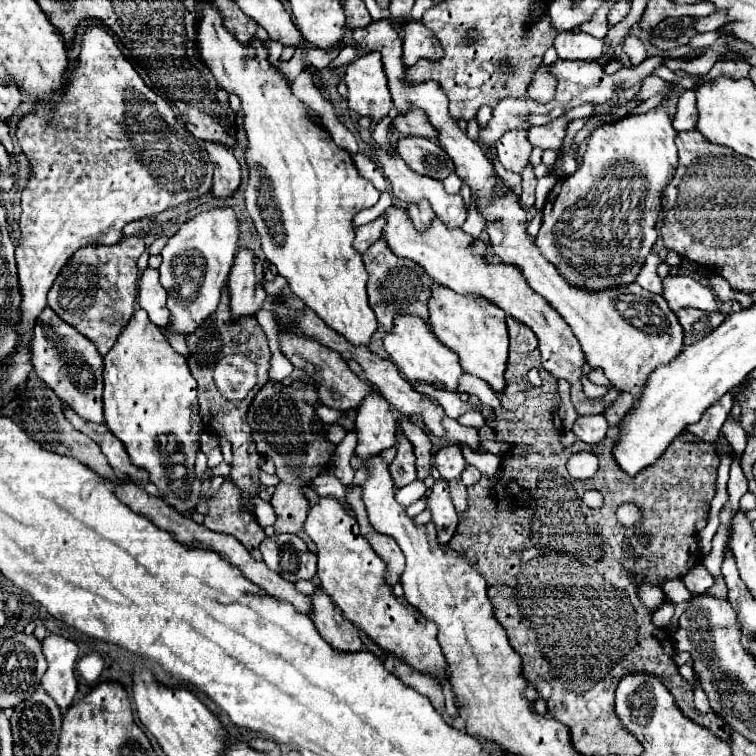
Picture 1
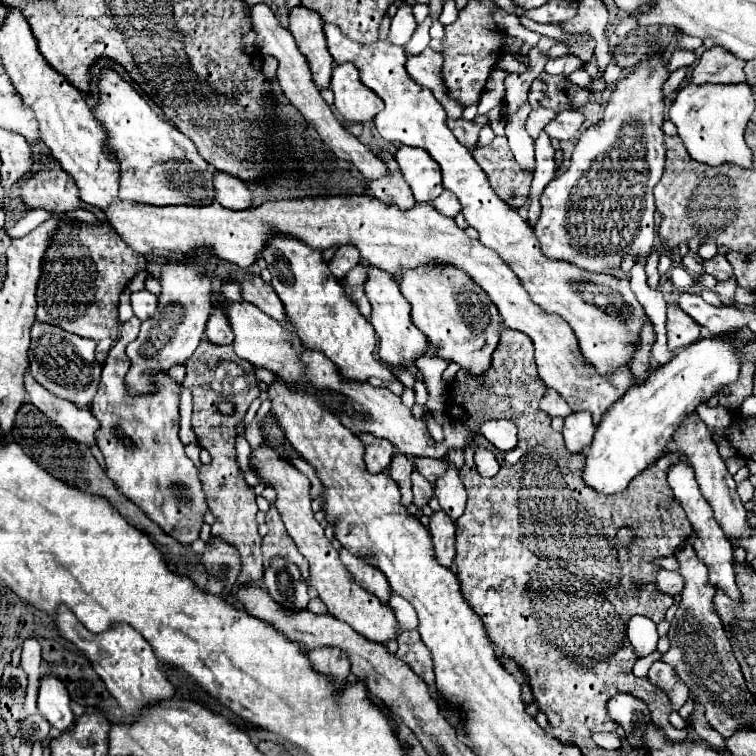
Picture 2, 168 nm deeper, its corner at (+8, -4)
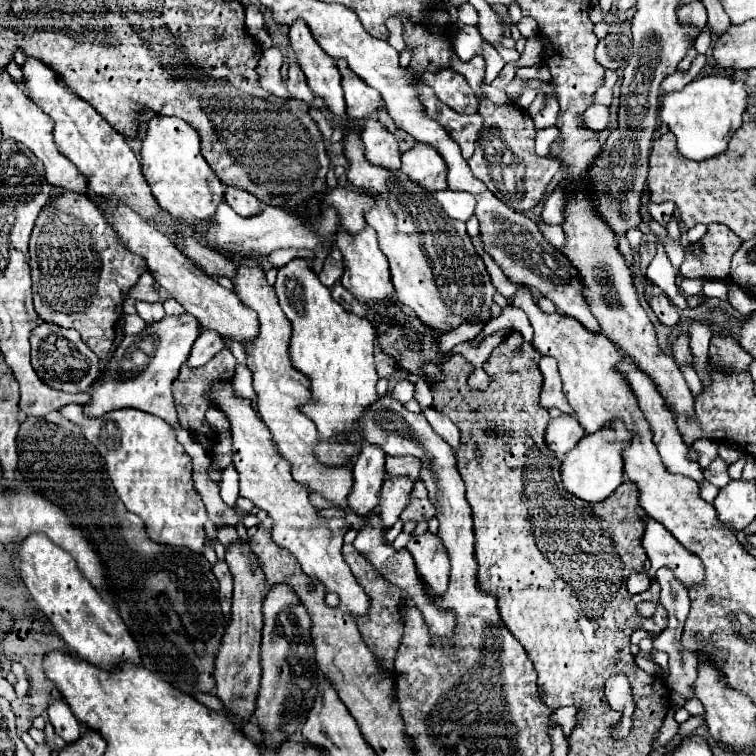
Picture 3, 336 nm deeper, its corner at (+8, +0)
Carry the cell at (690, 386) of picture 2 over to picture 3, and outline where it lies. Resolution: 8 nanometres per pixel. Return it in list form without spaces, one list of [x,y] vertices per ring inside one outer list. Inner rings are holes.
[[[612,420],[608,428],[602,428],[594,434],[586,434],[574,450],[570,450],[562,460],[562,482],[564,488],[586,500],[586,502],[602,502],[608,498],[624,480],[624,450],[630,448],[630,430],[622,420]]]

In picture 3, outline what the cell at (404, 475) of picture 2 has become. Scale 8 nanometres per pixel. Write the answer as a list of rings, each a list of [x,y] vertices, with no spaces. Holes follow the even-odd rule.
[[[388,476],[380,494],[380,516],[386,528],[392,528],[408,504],[408,496],[412,492],[412,480],[406,476]]]

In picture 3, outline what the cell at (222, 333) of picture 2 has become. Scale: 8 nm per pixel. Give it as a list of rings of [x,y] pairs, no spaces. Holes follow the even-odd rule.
[[[202,330],[198,340],[194,342],[194,348],[190,352],[190,358],[186,364],[190,364],[190,368],[202,366],[206,364],[210,358],[214,358],[214,354],[218,354],[224,348],[224,338],[218,336],[218,332],[210,332],[210,330]]]

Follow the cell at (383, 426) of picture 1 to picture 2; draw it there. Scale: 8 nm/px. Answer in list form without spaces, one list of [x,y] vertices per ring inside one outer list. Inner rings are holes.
[[[362,434],[360,436],[362,444],[364,444],[364,462],[366,462],[366,470],[372,472],[372,474],[378,474],[378,472],[384,472],[390,462],[392,462],[392,446],[388,440],[380,440],[380,438],[374,438],[370,434]]]

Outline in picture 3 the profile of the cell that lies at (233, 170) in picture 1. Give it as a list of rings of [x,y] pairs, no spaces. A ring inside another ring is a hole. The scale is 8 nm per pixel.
[[[226,186],[224,200],[240,216],[252,216],[254,212],[258,212],[262,208],[260,200],[254,194],[250,194],[250,192],[242,190],[242,188],[236,188],[236,186]]]

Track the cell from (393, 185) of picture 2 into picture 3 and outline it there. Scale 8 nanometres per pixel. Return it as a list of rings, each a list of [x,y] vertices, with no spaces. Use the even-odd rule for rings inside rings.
[[[366,120],[362,130],[362,142],[364,142],[364,156],[370,164],[386,168],[386,170],[398,170],[400,168],[400,150],[396,138],[382,128],[378,120]]]

